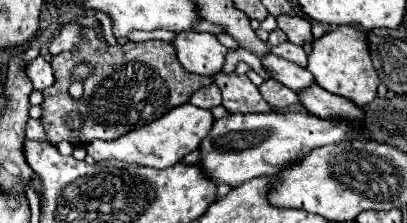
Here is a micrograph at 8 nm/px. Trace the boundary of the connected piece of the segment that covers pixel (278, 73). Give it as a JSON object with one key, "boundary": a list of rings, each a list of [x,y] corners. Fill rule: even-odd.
{"boundary":[[[268,54],[262,58],[264,68],[270,72],[270,76],[278,82],[282,82],[284,86],[288,86],[294,92],[302,92],[304,88],[310,88],[314,84],[314,76],[310,76],[310,72],[294,62],[282,60],[274,54]]]}

